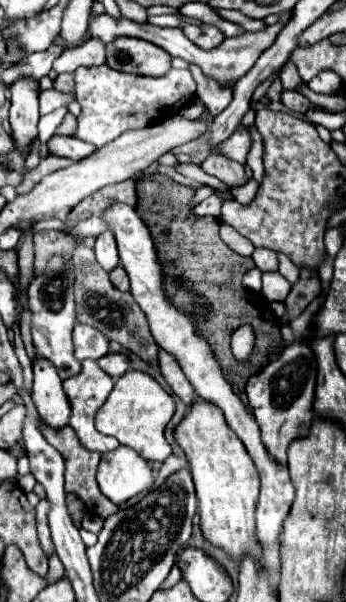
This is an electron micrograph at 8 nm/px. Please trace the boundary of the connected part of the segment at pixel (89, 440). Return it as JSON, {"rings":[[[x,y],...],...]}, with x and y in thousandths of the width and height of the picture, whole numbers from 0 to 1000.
{"rings":[[[240,598],[240,615],[234,615],[223,625],[211,625],[211,628],[182,631],[182,648],[188,648],[188,654],[194,654],[199,668],[205,668],[199,708],[217,714],[217,721],[223,721],[234,741],[251,744],[251,748],[292,751],[292,754],[309,754],[309,751],[332,748],[332,744],[344,741],[344,731],[327,728],[327,724],[303,724],[303,721],[292,721],[292,718],[275,711],[275,688],[280,688],[280,681],[303,671],[309,658],[321,654],[321,648],[327,648],[327,628],[321,628],[309,618],[298,618],[280,601],[269,601],[269,598]]]}

